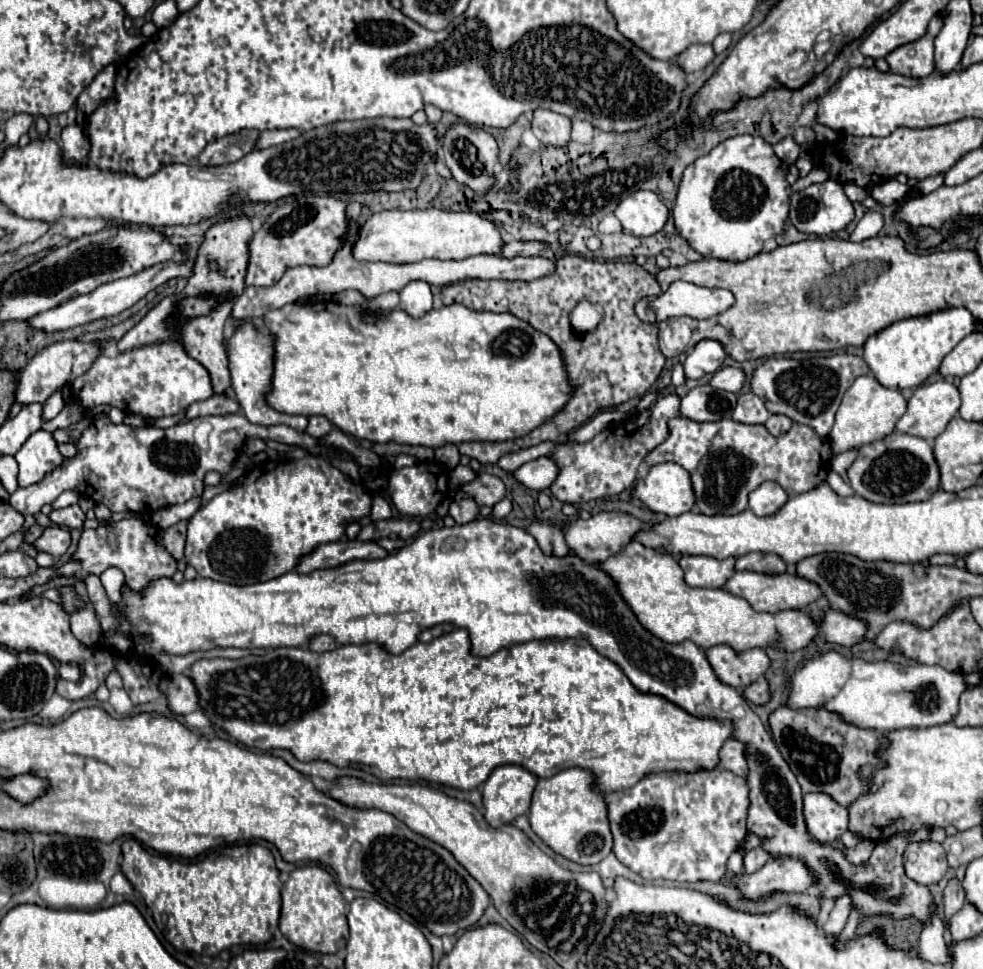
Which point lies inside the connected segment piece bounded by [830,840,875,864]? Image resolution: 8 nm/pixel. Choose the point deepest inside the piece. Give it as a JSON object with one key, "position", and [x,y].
{"position":[860,854]}

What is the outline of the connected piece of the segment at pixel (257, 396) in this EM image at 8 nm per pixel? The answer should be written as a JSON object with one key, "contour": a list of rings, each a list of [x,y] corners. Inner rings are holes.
{"contour":[[[242,322],[224,346],[226,346],[226,356],[228,356],[230,376],[232,376],[232,390],[244,410],[244,416],[252,424],[264,424],[264,426],[284,424],[284,426],[290,426],[296,430],[306,430],[306,426],[308,426],[306,416],[282,414],[282,412],[270,408],[266,402],[266,394],[270,392],[272,372],[274,372],[274,336],[262,334],[252,322]]]}

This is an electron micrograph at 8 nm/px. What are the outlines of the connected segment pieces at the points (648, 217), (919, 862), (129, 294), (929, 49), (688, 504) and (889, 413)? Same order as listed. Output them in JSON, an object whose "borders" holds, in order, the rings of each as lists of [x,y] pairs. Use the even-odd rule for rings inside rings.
{"borders":[[[[638,190],[624,198],[614,214],[622,222],[622,228],[636,236],[652,236],[660,232],[668,220],[666,204],[650,190]]],[[[910,842],[904,852],[906,874],[918,884],[936,884],[944,878],[948,864],[946,852],[938,842]]],[[[174,260],[162,262],[162,264],[156,264],[156,266],[140,272],[140,274],[134,274],[134,276],[128,276],[128,278],[122,278],[122,280],[114,280],[110,284],[102,284],[102,288],[96,288],[94,292],[90,292],[86,296],[76,296],[74,300],[68,300],[66,304],[60,304],[58,308],[52,308],[52,310],[46,310],[38,316],[32,316],[28,320],[28,324],[30,324],[30,328],[40,330],[40,332],[58,332],[58,330],[68,330],[68,328],[88,324],[88,322],[100,320],[100,318],[116,316],[122,310],[136,304],[140,298],[144,298],[146,292],[158,288],[162,282],[168,282],[170,278],[178,278],[178,276],[188,278],[190,274],[192,274],[192,270],[184,262],[174,262]]],[[[936,14],[922,38],[892,50],[886,56],[890,70],[900,76],[930,76],[934,72],[934,38],[942,24],[942,16]]],[[[672,462],[656,464],[636,484],[634,496],[646,504],[648,510],[666,516],[680,516],[694,510],[696,496],[690,474]]],[[[858,376],[854,384],[848,388],[842,404],[836,412],[836,422],[830,432],[830,442],[834,454],[870,444],[874,440],[882,440],[884,436],[894,432],[896,420],[906,412],[906,400],[900,390],[882,386],[874,376]]]]}

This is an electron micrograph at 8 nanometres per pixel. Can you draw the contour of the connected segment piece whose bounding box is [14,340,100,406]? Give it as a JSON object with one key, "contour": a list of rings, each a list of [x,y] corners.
{"contour":[[[66,340],[66,342],[56,342],[48,348],[44,348],[42,352],[34,354],[32,360],[20,370],[14,400],[22,406],[28,406],[32,402],[44,404],[66,382],[74,382],[78,376],[82,376],[98,356],[100,356],[100,348],[98,348],[96,342],[84,344],[84,342],[78,342],[78,340]]]}

